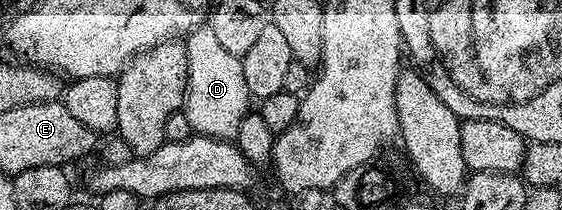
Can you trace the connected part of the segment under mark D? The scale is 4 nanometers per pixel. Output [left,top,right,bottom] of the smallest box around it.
[184,25,252,140]

